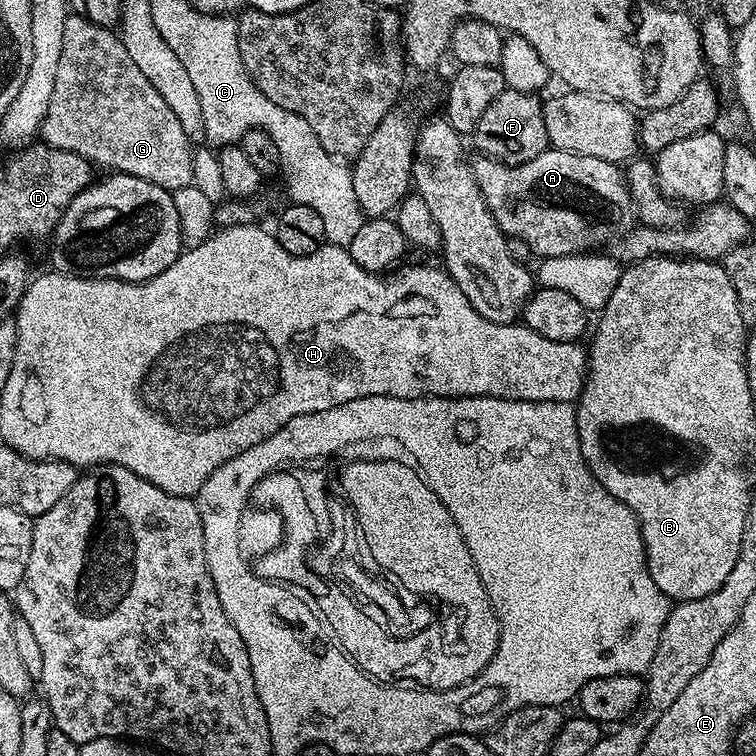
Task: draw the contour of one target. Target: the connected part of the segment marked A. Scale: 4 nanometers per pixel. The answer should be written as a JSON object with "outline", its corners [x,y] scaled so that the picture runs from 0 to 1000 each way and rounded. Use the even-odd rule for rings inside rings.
{"outline":[[[729,193],[712,204],[712,209],[701,209],[701,214],[689,217],[661,217],[646,206],[635,206],[631,213],[624,217],[624,229],[630,231],[653,294],[665,304],[668,313],[690,315],[690,320],[696,320],[710,340],[794,331],[798,323],[808,324],[843,300],[844,287],[836,274],[836,258],[819,217],[808,217],[796,209],[754,204]]]}

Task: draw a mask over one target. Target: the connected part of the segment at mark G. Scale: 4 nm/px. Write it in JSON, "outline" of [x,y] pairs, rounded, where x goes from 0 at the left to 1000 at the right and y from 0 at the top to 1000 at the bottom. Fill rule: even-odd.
{"outline":[[[176,78],[169,85],[159,85],[159,95],[148,95],[148,85],[138,90],[138,122],[85,122],[85,101],[71,102],[71,116],[79,122],[66,124],[63,144],[58,152],[58,165],[52,172],[57,189],[77,198],[112,206],[123,218],[132,217],[138,225],[149,229],[164,228],[168,233],[193,235],[209,246],[230,255],[241,246],[255,242],[254,200],[257,192],[249,185],[241,165],[221,140],[214,126],[198,111],[197,104],[183,90],[175,90]]]}

